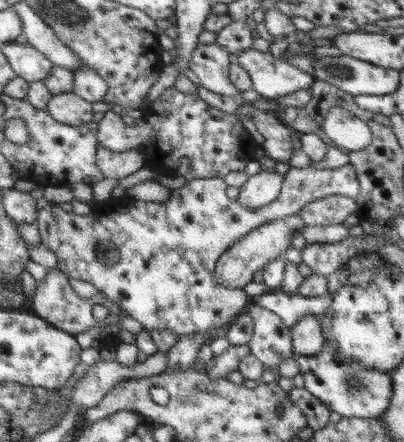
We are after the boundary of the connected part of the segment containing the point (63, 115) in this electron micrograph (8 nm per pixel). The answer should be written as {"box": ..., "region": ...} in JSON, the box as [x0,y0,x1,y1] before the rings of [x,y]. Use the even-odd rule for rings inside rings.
{"box":[49,91,94,127],"region":[[[75,91],[60,95],[54,94],[49,103],[49,111],[57,120],[72,124],[74,127],[94,121],[94,105]]]}

